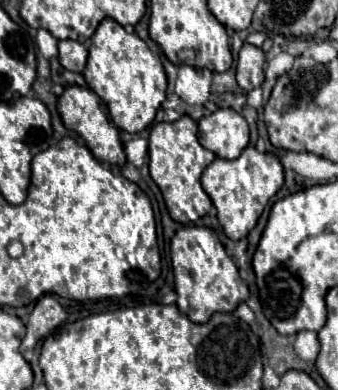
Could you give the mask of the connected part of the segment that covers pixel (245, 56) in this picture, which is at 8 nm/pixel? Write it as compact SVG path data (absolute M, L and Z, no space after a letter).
M244 44L238 56L236 66L236 82L244 92L258 88L264 82L264 52L256 46Z

